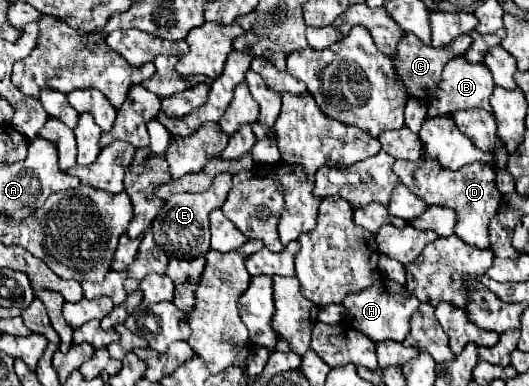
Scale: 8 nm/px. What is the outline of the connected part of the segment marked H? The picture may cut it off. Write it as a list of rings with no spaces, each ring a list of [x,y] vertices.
[[[381,279],[379,283],[375,283],[375,287],[367,287],[357,295],[347,295],[347,299],[343,299],[341,305],[347,309],[347,321],[351,327],[365,333],[371,341],[381,343],[385,339],[403,341],[407,337],[409,319],[417,311],[419,301],[405,289],[405,285]]]

